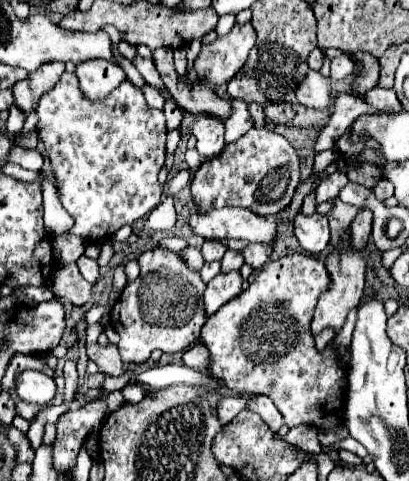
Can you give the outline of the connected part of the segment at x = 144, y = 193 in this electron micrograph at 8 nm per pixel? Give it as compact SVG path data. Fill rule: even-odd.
M64 73L52 91L44 93L38 103L38 127L36 133L42 143L46 143L46 153L50 157L54 177L58 181L58 195L64 209L74 217L72 235L84 237L90 243L110 237L122 227L132 225L152 211L160 203L162 185L158 183L158 171L164 165L166 153L166 121L164 113L148 107L142 91L134 87L128 79L116 87L108 99L92 103L80 91L74 73Z

